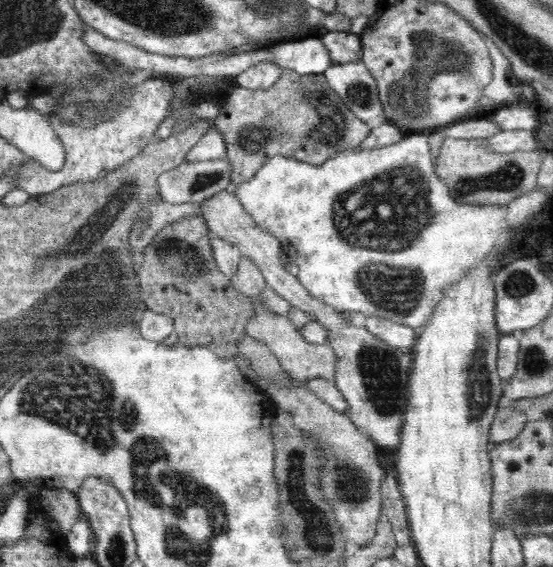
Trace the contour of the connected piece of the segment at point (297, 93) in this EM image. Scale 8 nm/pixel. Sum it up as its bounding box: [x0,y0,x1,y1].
[214,68,370,188]

